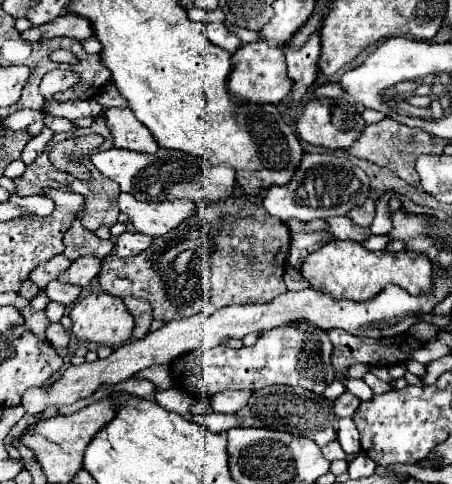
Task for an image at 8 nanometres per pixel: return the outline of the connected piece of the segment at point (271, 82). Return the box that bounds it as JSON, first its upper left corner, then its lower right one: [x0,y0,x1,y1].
[228,40,292,104]

